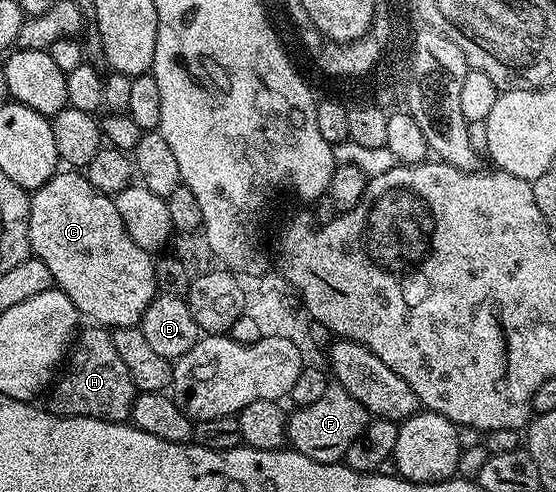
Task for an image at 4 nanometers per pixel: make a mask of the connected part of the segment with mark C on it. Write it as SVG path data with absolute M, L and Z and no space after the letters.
M58 171L43 187L32 190L29 199L29 248L32 256L47 263L53 284L64 292L77 308L82 318L90 317L90 322L101 327L132 329L140 326L143 311L152 303L159 290L155 279L154 258L140 249L127 235L119 211L108 193L100 193L85 178L81 171Z

